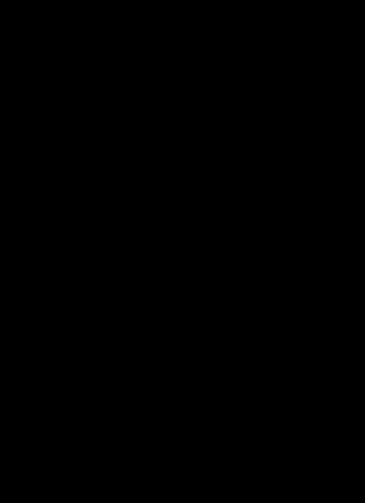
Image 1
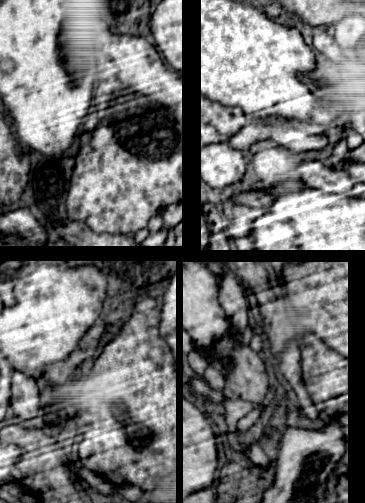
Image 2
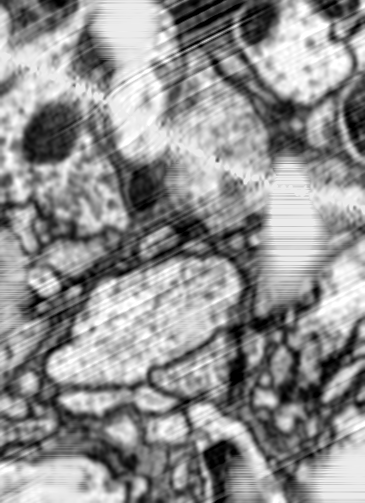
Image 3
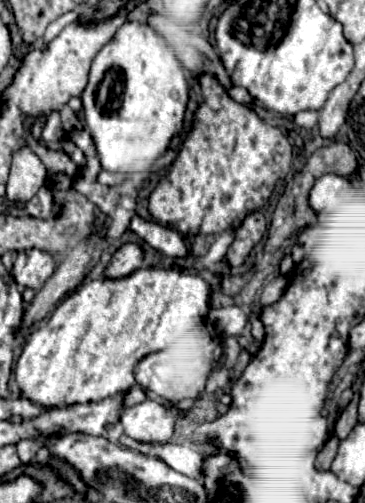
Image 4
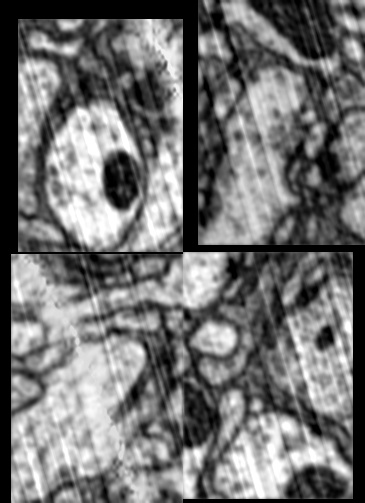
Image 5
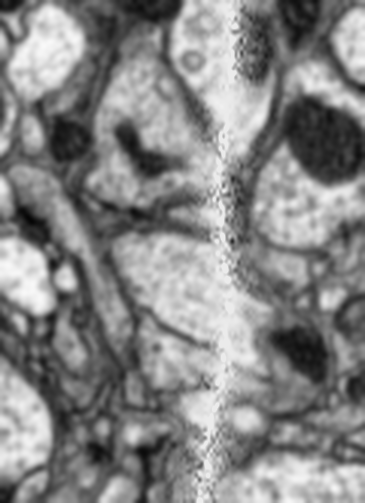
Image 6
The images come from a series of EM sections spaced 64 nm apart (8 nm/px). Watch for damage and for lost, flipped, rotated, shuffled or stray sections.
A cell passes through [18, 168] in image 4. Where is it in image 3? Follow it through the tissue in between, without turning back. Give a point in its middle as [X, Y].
[19, 218]

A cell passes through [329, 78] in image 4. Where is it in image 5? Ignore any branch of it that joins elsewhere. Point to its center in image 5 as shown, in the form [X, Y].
[285, 472]

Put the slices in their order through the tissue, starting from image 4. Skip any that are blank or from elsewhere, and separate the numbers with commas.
4, 5, 3, 2, 6

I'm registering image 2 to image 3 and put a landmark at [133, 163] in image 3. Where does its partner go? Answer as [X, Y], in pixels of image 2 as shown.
[59, 154]

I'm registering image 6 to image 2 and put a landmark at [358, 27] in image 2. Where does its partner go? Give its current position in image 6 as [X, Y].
[339, 290]

